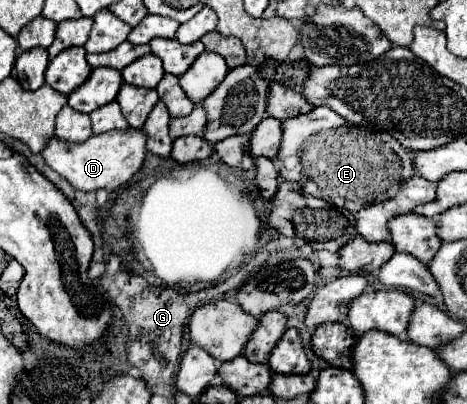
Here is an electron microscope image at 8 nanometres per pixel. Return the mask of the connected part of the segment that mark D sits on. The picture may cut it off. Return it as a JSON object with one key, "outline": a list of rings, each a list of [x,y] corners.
{"outline":[[[129,129],[129,131],[109,131],[101,135],[91,135],[91,139],[83,143],[69,143],[69,141],[59,141],[59,137],[51,137],[43,147],[41,157],[53,171],[65,177],[79,191],[97,191],[97,189],[113,191],[139,171],[145,153],[147,147],[143,131]]]}

